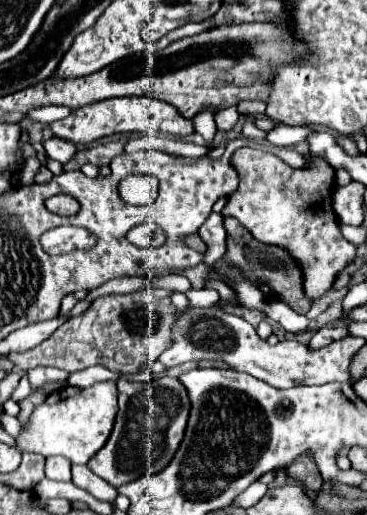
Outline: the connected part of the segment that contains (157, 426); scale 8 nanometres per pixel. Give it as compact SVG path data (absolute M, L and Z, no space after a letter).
M160 376L152 382L118 380L118 414L108 442L88 462L88 468L114 488L134 482L146 474L162 472L174 458L184 438L190 414L188 390L174 376Z

